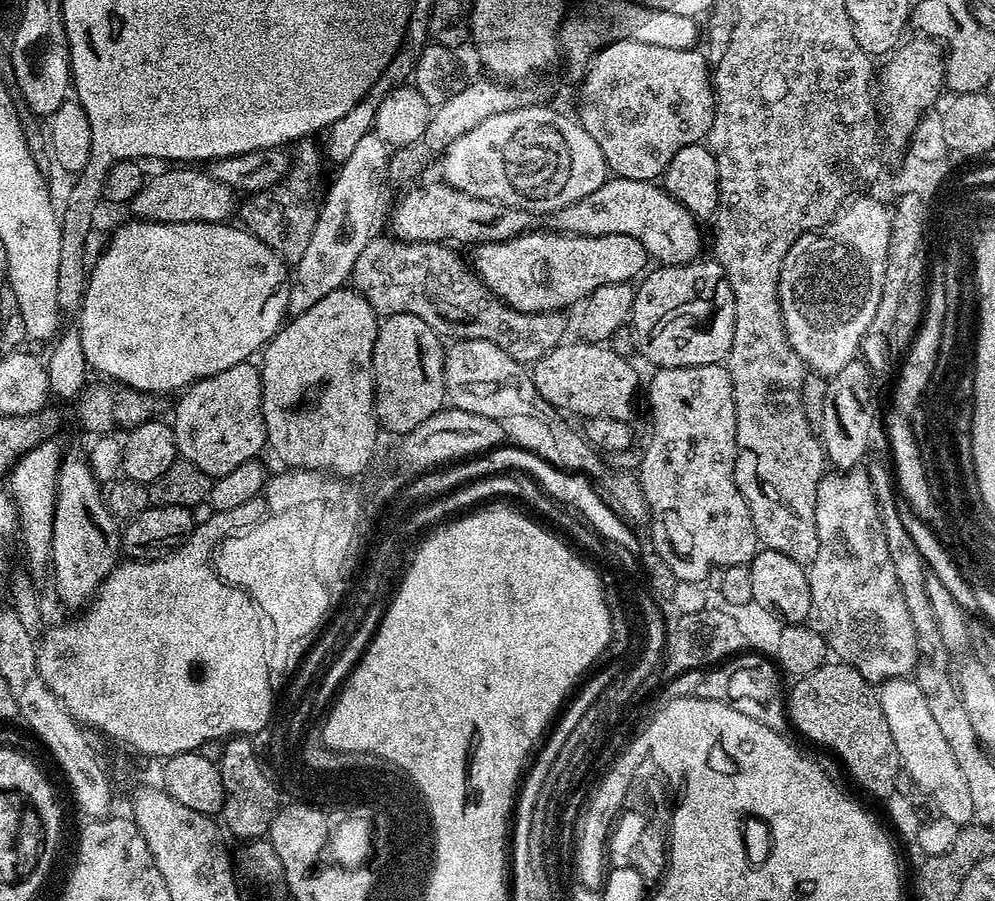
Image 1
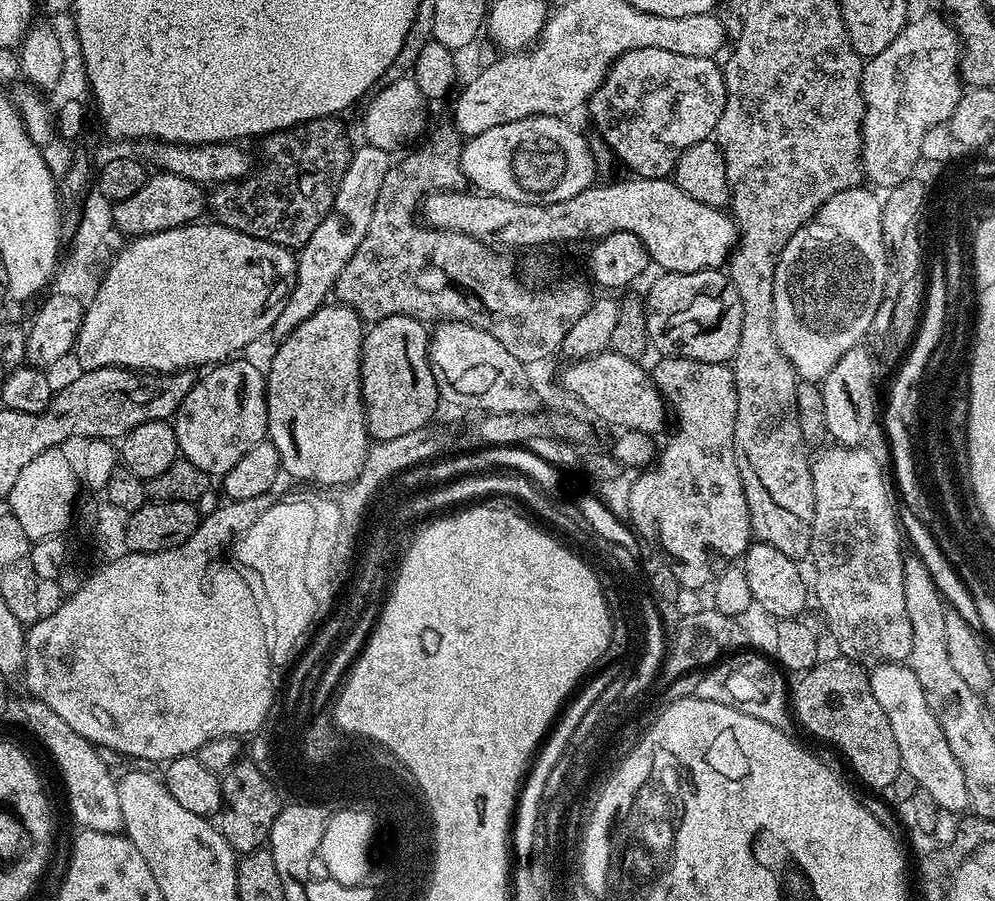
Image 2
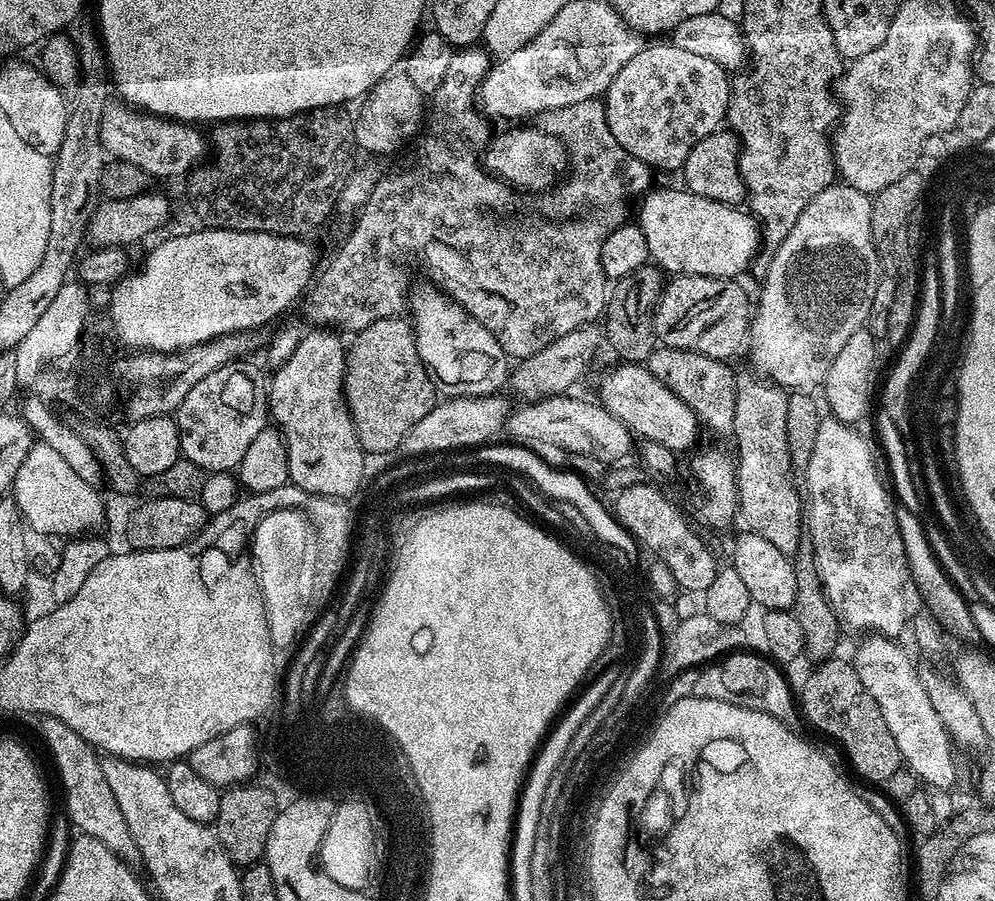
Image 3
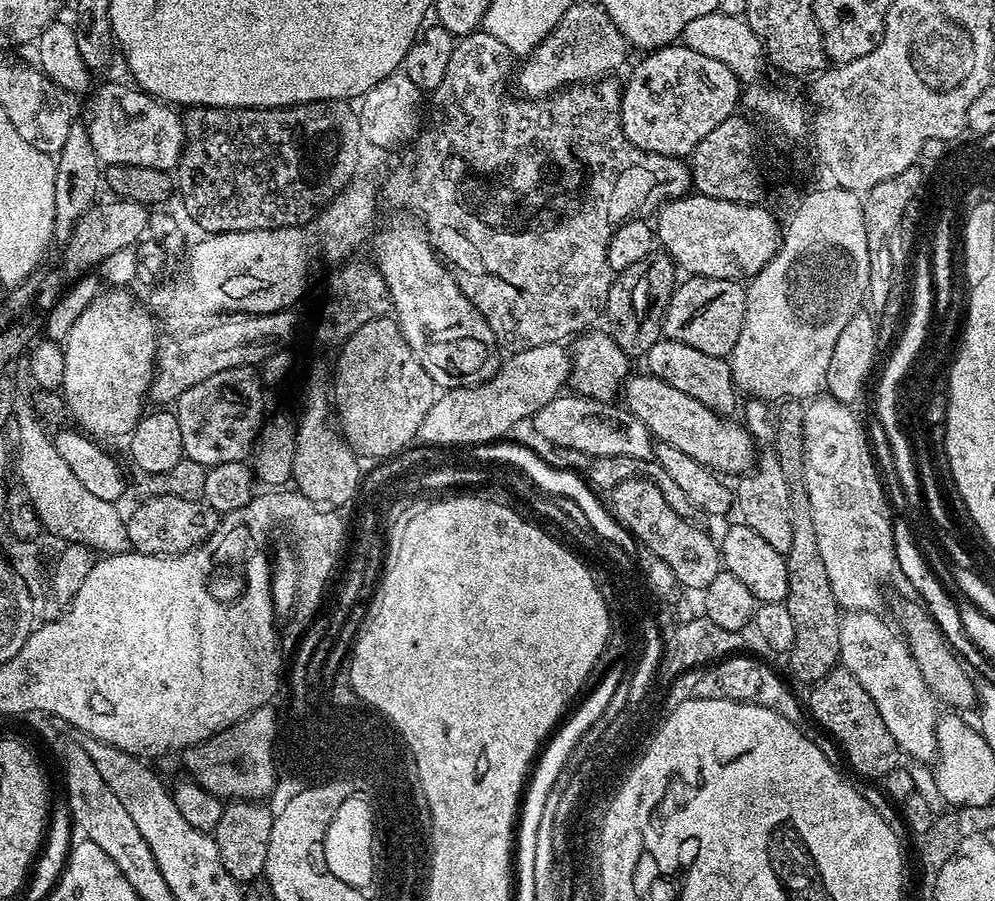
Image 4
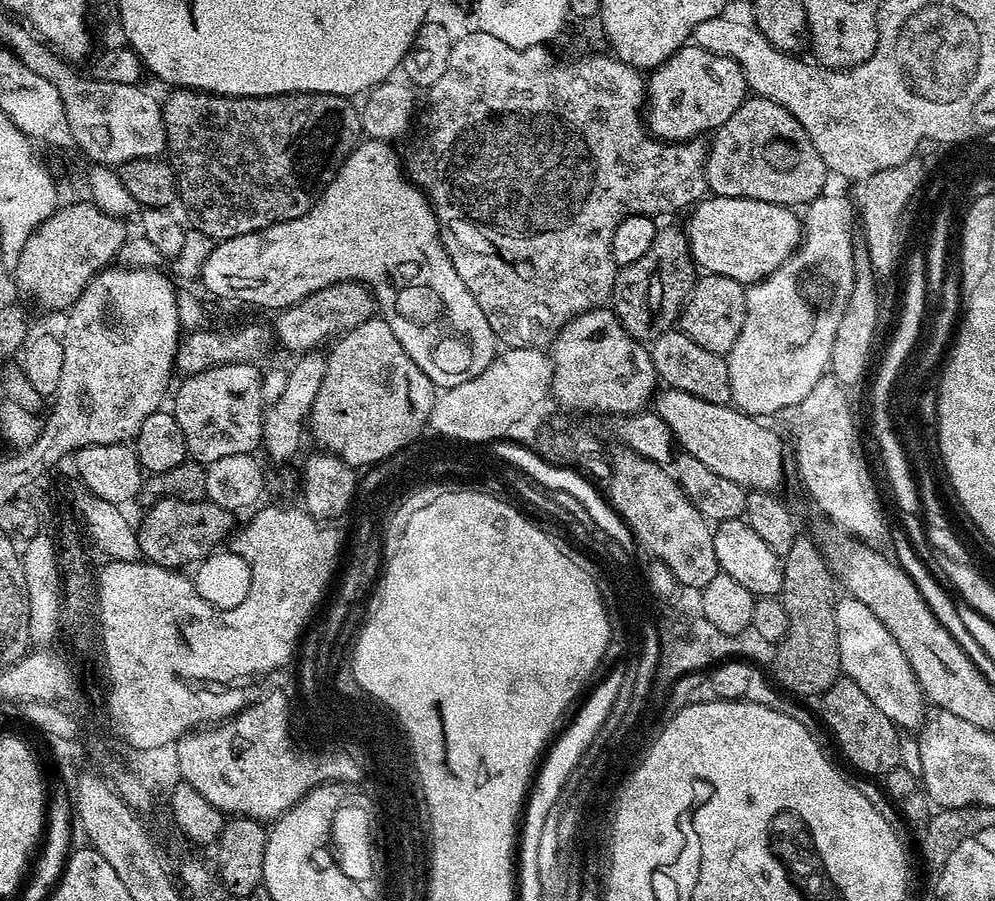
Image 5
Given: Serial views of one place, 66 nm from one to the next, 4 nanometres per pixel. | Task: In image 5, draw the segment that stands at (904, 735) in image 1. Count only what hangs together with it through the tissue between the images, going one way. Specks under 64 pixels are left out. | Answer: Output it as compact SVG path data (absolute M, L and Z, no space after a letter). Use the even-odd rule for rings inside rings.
M841 595L836 601L834 626L838 634L840 667L843 675L858 682L866 698L870 698L870 702L874 702L874 706L882 714L886 714L897 729L919 729L926 711L923 692L914 678L905 654L902 653L902 648L886 630L886 626L883 626L878 618L874 618L874 610L870 610L866 602L858 602L853 596Z

